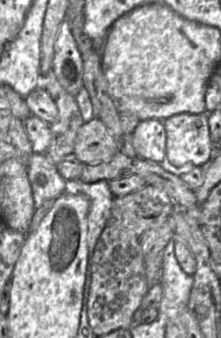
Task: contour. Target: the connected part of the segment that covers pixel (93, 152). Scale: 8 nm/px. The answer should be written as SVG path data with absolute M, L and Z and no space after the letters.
M94 118L79 129L73 153L83 164L109 161L117 152L117 142L101 120Z

